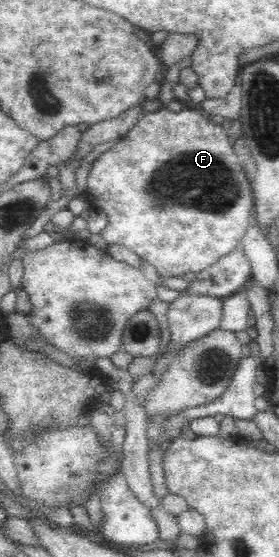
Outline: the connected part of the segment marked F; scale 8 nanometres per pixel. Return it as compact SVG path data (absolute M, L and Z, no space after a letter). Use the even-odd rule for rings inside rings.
M162 108L153 112L144 112L126 135L116 140L115 144L110 143L108 150L92 162L87 176L87 186L83 194L84 199L91 207L106 213L107 224L101 231L101 235L107 244L119 244L120 246L128 247L128 250L131 250L142 260L146 260L150 266L153 266L159 276L167 278L170 276L182 276L185 272L194 272L196 274L212 266L217 260L241 246L242 237L248 228L249 212L252 209L251 206L254 200L252 185L247 181L247 178L248 174L239 164L238 154L235 153L233 146L230 145L226 130L222 125L214 124L200 110L186 108L170 112L168 109Z

